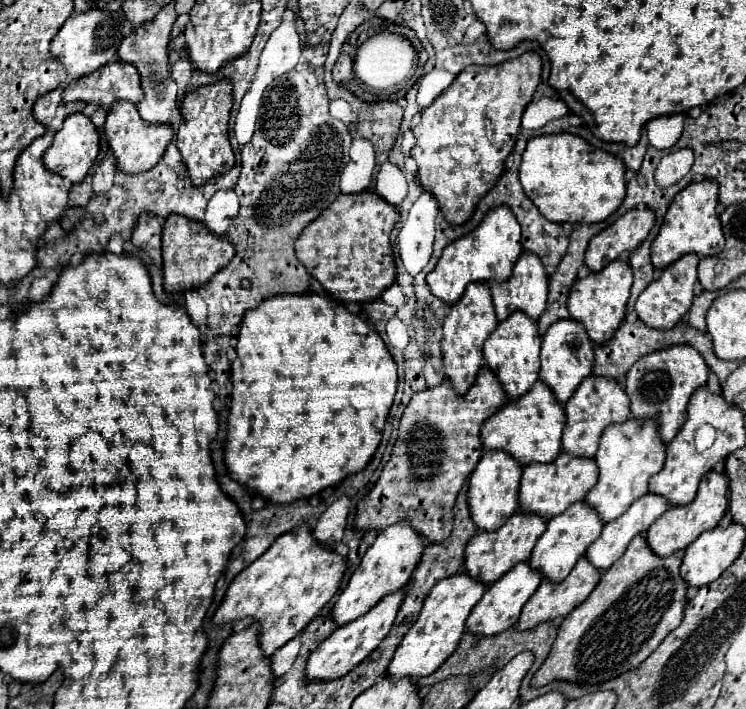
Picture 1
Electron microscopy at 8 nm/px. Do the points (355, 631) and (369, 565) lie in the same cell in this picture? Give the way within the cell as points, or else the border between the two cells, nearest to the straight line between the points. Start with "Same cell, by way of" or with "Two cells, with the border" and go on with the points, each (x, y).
Two cells, with the border (337, 627), (348, 625), (350, 622), (356, 621), (356, 618), (363, 617), (382, 598), (388, 597), (388, 594), (404, 590)

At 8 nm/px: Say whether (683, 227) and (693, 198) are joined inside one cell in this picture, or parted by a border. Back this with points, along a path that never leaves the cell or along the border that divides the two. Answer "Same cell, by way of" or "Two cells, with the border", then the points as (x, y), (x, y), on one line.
Same cell, by way of (692, 214)

